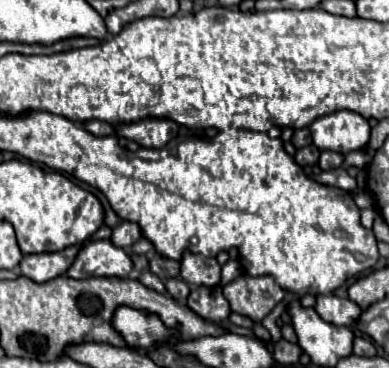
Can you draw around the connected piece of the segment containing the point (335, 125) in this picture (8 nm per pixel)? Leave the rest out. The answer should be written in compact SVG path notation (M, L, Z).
M338 110L334 114L316 118L310 132L320 150L334 150L340 154L360 150L370 138L368 120L352 110Z

